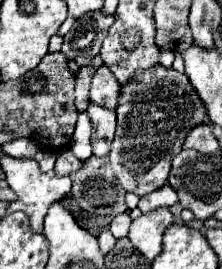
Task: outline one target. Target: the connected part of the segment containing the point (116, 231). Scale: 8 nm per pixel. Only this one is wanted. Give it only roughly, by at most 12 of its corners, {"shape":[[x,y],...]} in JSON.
{"shape":[[128,211],[112,221],[112,235],[116,239],[128,235],[132,223]]}

